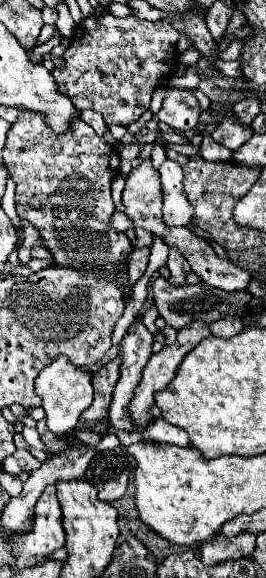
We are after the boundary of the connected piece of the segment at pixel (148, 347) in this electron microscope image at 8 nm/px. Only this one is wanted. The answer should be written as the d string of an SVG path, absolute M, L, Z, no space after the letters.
M136 316L132 326L128 328L128 332L120 344L120 352L118 352L118 356L122 358L120 380L114 388L112 414L110 414L112 426L116 430L132 432L132 424L128 422L128 414L124 414L124 406L130 402L134 388L138 386L138 382L142 378L142 370L144 370L148 358L152 356L152 344L154 344L154 336L146 330L140 316Z

